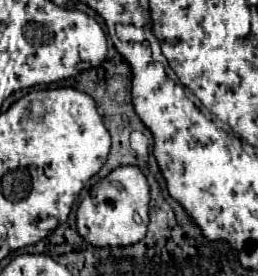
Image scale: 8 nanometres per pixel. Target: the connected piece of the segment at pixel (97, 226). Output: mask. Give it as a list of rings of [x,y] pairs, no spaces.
[[[119,166],[101,180],[77,210],[77,230],[93,246],[129,246],[145,238],[149,224],[149,182],[139,166]]]

